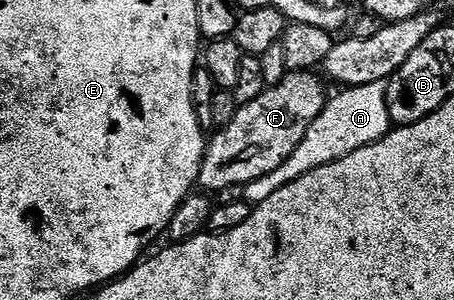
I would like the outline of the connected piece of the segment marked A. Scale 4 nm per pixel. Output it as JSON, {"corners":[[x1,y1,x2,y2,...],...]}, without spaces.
{"corners":[[374,82,349,86,338,91,336,98,326,99,321,116,309,124,305,132,305,140,293,148,293,156,281,164,281,168,273,168,273,172,265,172,265,176,257,176,247,186,242,187,242,201,258,204,269,200,273,192,285,188,301,176,313,172,313,168,321,168,325,164,333,164,353,152,357,148,365,148,377,140,381,140,393,129,393,123,387,107,387,82]]}

